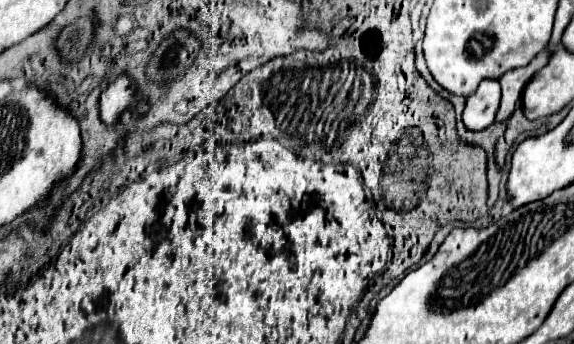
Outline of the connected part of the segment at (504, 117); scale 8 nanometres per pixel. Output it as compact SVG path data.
M542 51L526 67L520 67L520 69L514 69L514 71L508 71L506 75L502 75L502 79L500 79L500 85L502 85L502 101L500 101L500 109L496 113L496 123L504 123L504 121L508 121L512 117L514 109L520 103L520 95L522 95L526 83L532 79L532 75L538 69L542 69L548 63L548 59L550 57L546 55L546 51Z

